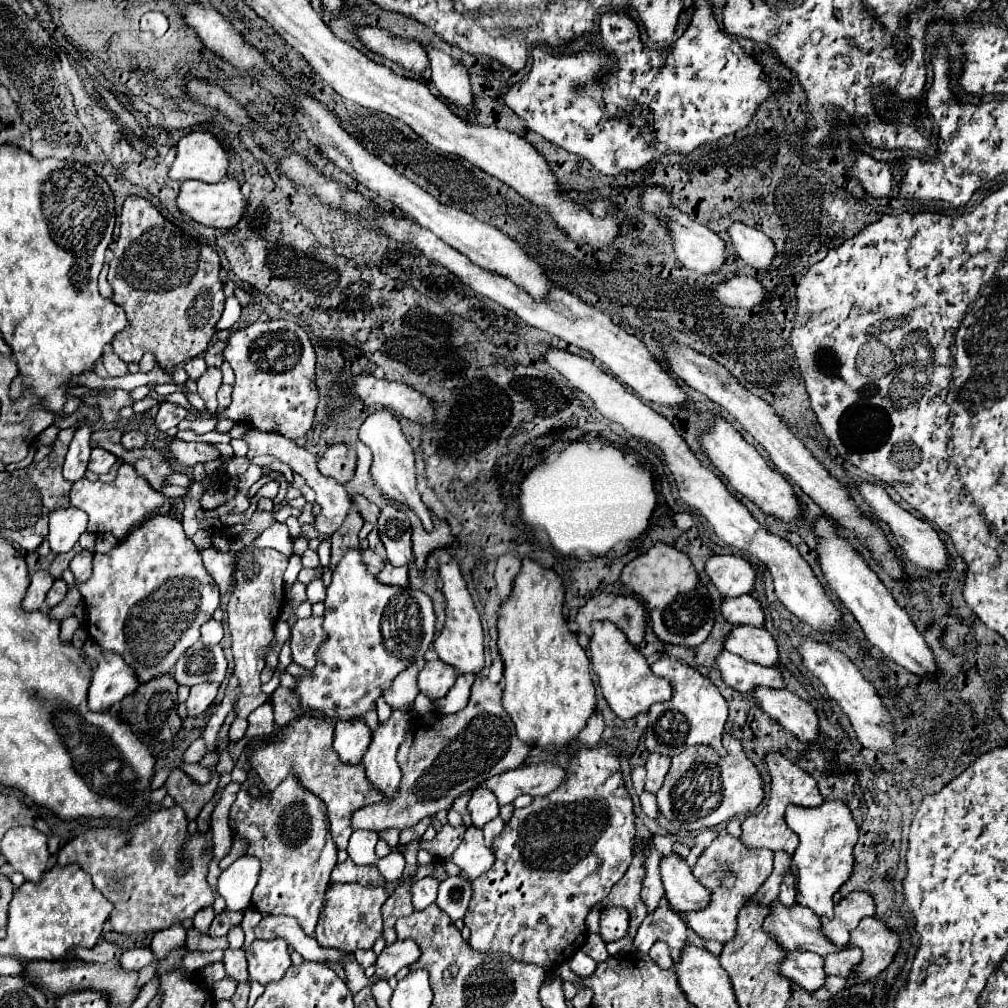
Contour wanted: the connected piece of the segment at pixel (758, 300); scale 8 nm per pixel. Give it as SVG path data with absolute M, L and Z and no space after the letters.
M736 275L734 279L718 285L714 295L728 307L744 307L744 309L762 305L768 299L768 291L764 289L764 285L754 277L744 275Z

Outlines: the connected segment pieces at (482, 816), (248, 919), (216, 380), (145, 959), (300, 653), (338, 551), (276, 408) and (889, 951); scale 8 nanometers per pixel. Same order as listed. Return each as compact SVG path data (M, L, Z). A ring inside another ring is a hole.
M478 787L468 801L468 809L472 815L474 827L484 827L490 819L498 815L498 799L490 789Z
M249 908L245 911L244 918L240 924L245 934L244 947L249 947L252 944L252 941L256 939L254 928L257 926L259 921L261 921L262 917L263 916L260 912L253 908Z
M208 367L206 373L198 379L198 395L206 401L206 407L210 413L216 413L218 401L216 401L216 391L222 383L222 373L218 367Z
M134 947L122 953L120 957L120 965L128 971L140 971L142 967L152 963L152 951L146 947Z
M308 617L300 619L292 627L292 659L294 663L314 669L318 645L322 645L328 639L328 633L322 627L322 617Z
M352 503L350 511L348 511L348 517L344 519L342 527L330 537L330 543L332 543L332 563L330 563L330 569L342 559L346 549L358 547L358 531L362 529L362 525L364 525L364 519L360 517L360 511L358 511L356 503Z
M256 321L244 329L236 329L230 333L224 349L224 359L232 365L236 373L232 403L224 413L216 413L216 419L230 419L236 423L252 425L260 431L280 433L288 439L304 437L314 423L316 407L320 401L314 377L316 377L316 353L310 343L308 333L296 325L294 321Z
M864 917L852 931L852 945L864 951L864 961L856 967L848 983L864 983L880 975L896 957L900 949L900 935L876 917Z

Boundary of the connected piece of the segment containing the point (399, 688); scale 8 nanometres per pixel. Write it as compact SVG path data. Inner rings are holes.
M412 665L412 667L406 667L392 683L390 683L390 689L384 691L384 699L386 703L392 707L392 709L404 709L408 705L414 703L416 695L420 693L418 691L418 685L416 685L416 675L418 675L418 667Z

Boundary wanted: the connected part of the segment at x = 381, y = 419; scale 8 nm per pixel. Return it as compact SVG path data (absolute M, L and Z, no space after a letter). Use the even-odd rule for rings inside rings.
M382 409L382 411L374 411L366 417L366 421L360 427L358 433L360 441L366 443L372 449L374 461L372 461L372 469L370 469L370 477L372 483L386 495L392 499L402 501L404 505L408 505L420 519L422 525L426 527L426 531L432 531L432 519L430 519L430 511L428 507L422 503L420 493L416 489L416 471L414 471L414 451L408 443L408 439L404 437L402 429L400 429L400 421L394 413Z

